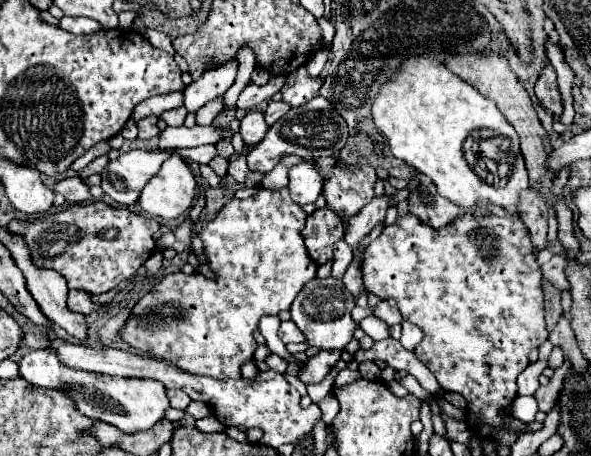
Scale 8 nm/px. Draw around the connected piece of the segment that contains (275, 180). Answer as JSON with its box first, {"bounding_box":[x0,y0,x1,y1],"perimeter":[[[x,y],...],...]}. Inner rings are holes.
{"bounding_box":[262,155,302,189],"perimeter":[[[286,155],[280,159],[280,163],[264,175],[264,181],[262,181],[262,187],[270,187],[270,189],[280,189],[280,187],[286,187],[288,185],[288,169],[296,163],[300,163],[302,157],[298,155]]]}

